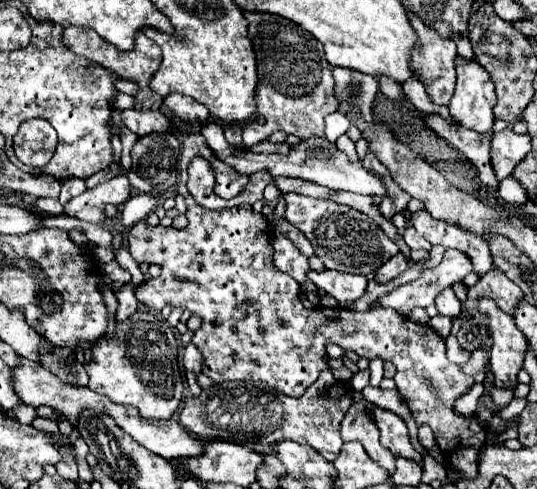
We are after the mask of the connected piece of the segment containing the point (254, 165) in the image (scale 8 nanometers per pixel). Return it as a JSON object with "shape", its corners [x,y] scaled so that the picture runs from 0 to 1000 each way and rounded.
{"shape":[[[387,247],[380,252],[376,260],[376,276],[384,280],[384,292],[387,301],[399,309],[399,317],[406,325],[413,325],[417,333],[425,333],[428,342],[436,342],[439,350],[454,354],[454,358],[469,358],[477,350],[488,350],[488,346],[503,346],[503,354],[510,362],[521,362],[521,358],[533,358],[533,362],[559,362],[559,366],[577,366],[585,374],[596,374],[603,382],[615,382],[615,387],[633,387],[633,391],[652,391],[652,395],[670,395],[670,399],[704,399],[711,403],[719,395],[711,370],[685,354],[670,329],[655,333],[641,313],[633,313],[626,305],[622,292],[615,292],[611,284],[566,284],[555,301],[544,301],[544,309],[536,317],[477,317],[477,313],[466,313],[466,317],[451,317],[447,309],[432,305],[432,297],[417,284],[417,264],[406,247]]]}

